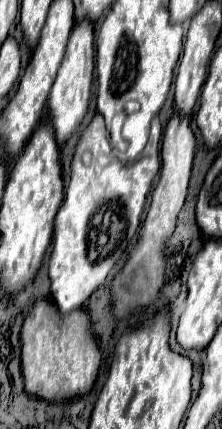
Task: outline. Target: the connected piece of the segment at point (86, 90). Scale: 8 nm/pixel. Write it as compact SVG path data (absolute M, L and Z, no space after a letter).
M83 19L83 21L75 23L75 27L71 29L67 51L65 51L65 57L61 61L61 67L57 71L57 77L51 87L51 95L49 95L49 115L51 115L51 123L53 123L59 145L63 145L69 139L69 135L79 127L79 123L83 121L83 117L87 113L87 103L89 103L91 83L93 83L93 67L95 67L93 61L95 61L95 57L93 57L93 23L89 19Z

